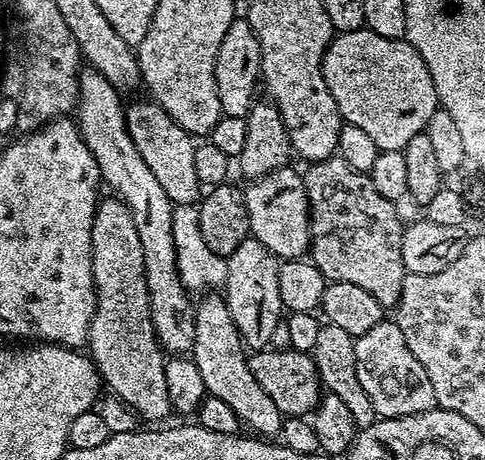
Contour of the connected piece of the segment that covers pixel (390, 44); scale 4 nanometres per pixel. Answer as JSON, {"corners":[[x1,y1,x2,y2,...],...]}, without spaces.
{"corners":[[365,29,335,34,324,53,322,72,328,93,332,93,332,101,336,101,336,109,342,114,342,122,364,129,376,141,379,151,403,151,412,137,425,132,432,113,440,107,436,85,432,85,432,73,428,73,424,57,405,39,380,37,380,33]]}

